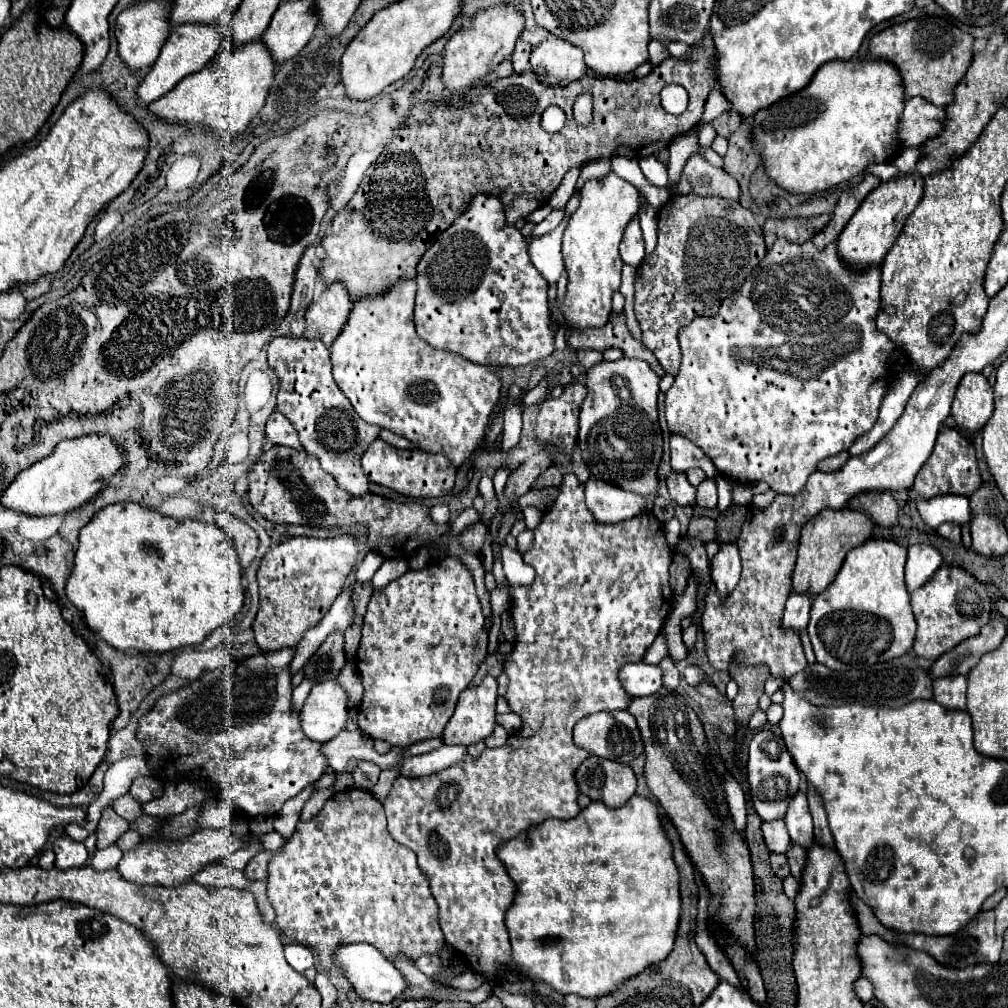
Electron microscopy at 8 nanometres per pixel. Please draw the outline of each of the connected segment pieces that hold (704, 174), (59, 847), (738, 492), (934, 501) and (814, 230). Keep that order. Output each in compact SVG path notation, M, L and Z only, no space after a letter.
M694 154L692 158L688 158L674 194L720 196L728 200L738 200L740 186L728 172L724 172L722 168L714 168L704 156Z
M64 834L56 838L52 850L56 854L56 868L60 868L60 870L84 866L88 860L86 846L82 842L72 840L70 836L64 836Z
M738 484L736 490L734 490L734 504L746 504L746 502L752 502L752 494L750 494L750 486L744 486L744 484Z
M916 492L912 494L916 508L920 512L920 518L930 526L930 528L938 528L942 522L956 522L956 524L964 524L970 522L970 500L966 496L958 496L958 494L940 494L934 496L930 500L920 498Z
M822 214L816 218L768 218L762 226L766 246L770 248L774 240L780 236L784 236L790 242L802 244L810 240L814 234L818 234L828 220L830 220L830 214Z

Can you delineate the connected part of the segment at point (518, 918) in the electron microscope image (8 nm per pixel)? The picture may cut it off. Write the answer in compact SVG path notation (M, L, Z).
M634 794L624 806L620 808L608 808L604 802L590 802L588 808L584 808L576 818L572 820L546 820L538 826L532 826L528 832L520 834L512 842L506 842L498 850L498 858L504 862L508 874L516 882L516 900L506 912L506 926L510 932L510 944L512 944L512 956L516 964L522 968L522 972L530 980L544 980L560 994L578 994L582 998L602 998L604 994L616 992L626 980L638 976L648 966L664 962L668 958L668 952L672 952L678 920L680 920L680 888L678 888L678 868L672 858L672 844L662 828L662 808L644 798Z

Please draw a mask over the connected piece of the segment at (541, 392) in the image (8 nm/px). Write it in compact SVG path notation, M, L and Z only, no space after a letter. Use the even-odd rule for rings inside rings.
M542 378L542 380L540 380L540 384L538 384L536 388L532 388L532 390L524 396L524 406L544 400L544 396L548 394L548 386L550 386L550 380L548 380L548 378Z

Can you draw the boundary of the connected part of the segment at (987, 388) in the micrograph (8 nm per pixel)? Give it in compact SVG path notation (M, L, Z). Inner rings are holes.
M966 374L954 396L952 416L954 420L970 432L978 432L994 412L992 386L986 376Z

